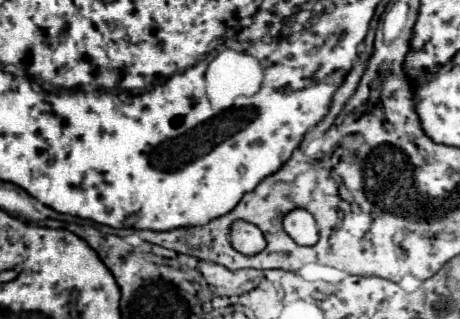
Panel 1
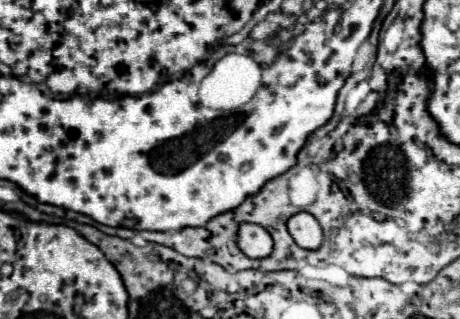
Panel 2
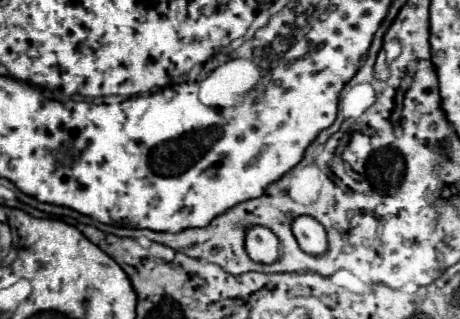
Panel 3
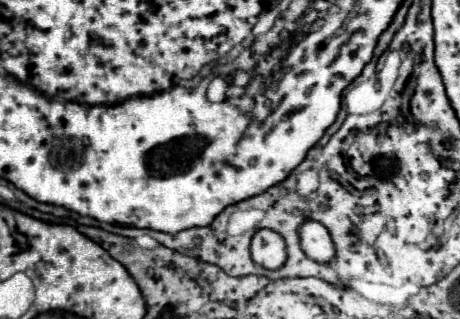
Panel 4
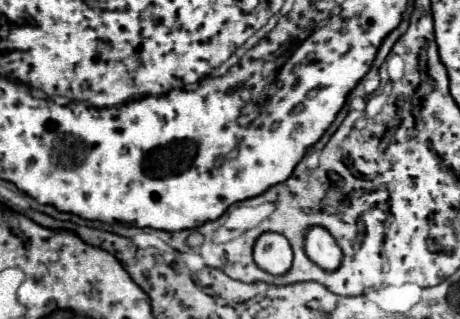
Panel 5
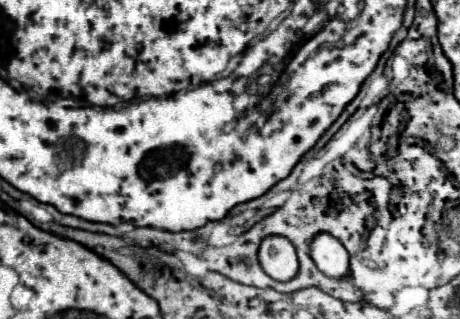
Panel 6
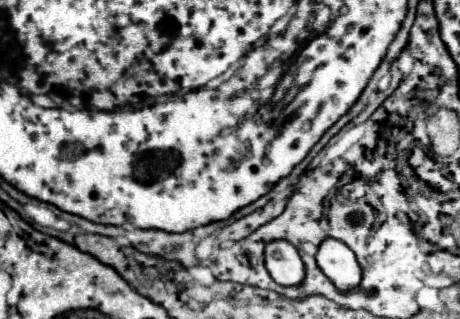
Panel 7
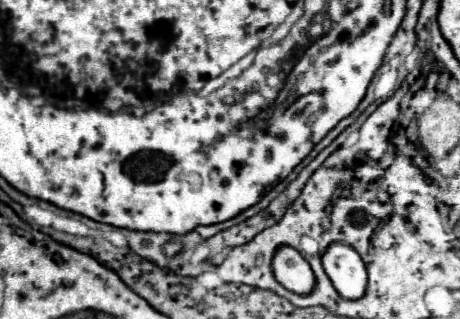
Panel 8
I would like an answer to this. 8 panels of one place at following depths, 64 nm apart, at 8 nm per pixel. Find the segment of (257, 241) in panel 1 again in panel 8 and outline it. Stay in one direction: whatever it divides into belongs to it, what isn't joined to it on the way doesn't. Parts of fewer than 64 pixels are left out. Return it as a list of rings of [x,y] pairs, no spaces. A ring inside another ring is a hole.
[[[282,246],[276,250],[274,260],[272,260],[272,270],[276,280],[286,288],[296,294],[310,294],[316,278],[310,268],[310,264],[302,258],[302,254],[290,246]]]

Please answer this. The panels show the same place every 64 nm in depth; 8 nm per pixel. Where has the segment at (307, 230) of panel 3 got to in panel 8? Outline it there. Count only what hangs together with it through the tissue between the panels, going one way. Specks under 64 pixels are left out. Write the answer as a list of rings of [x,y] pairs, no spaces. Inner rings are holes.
[[[332,244],[322,256],[326,274],[338,294],[346,300],[360,300],[368,288],[368,274],[358,252],[346,244]]]

